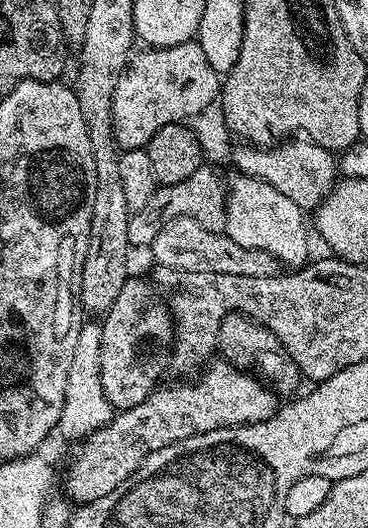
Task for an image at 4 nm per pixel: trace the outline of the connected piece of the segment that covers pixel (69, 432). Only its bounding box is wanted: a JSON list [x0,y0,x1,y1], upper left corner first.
[58,321,117,439]

